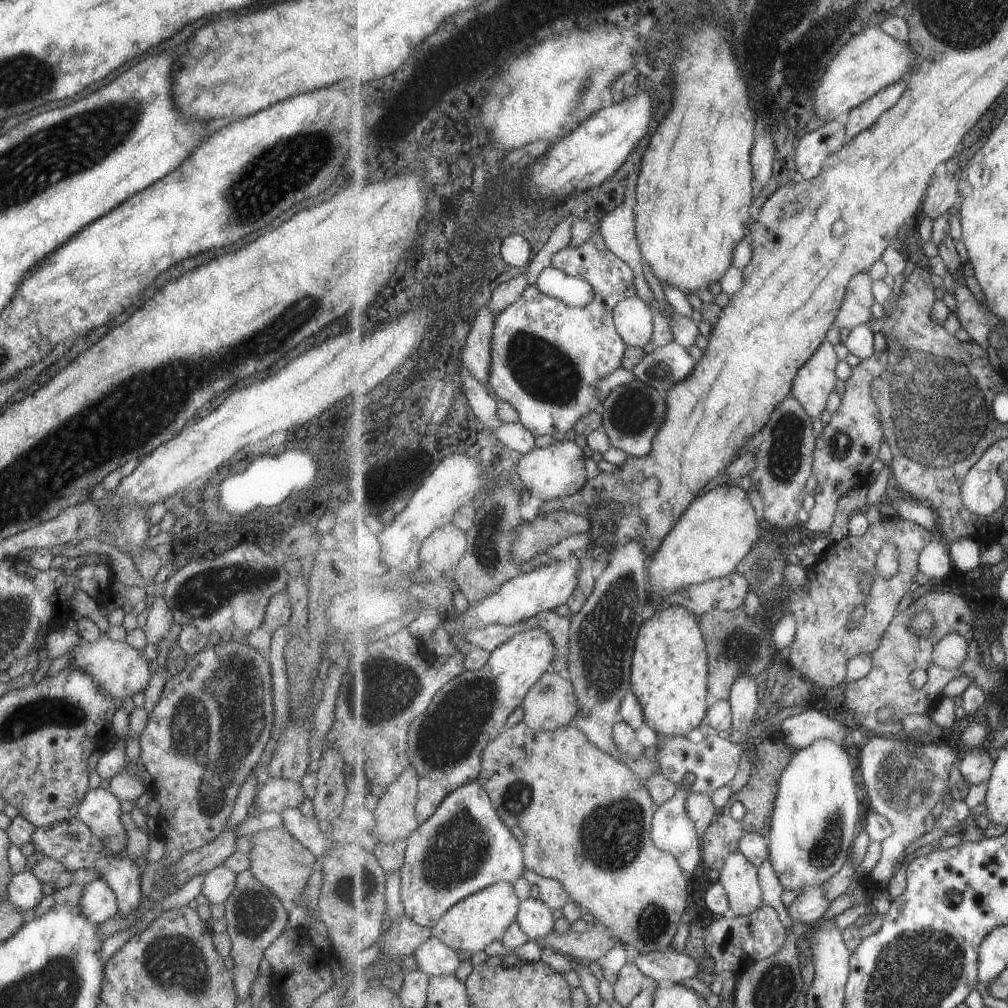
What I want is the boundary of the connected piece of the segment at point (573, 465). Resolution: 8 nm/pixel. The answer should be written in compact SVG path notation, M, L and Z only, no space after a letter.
M558 437L551 445L535 447L531 452L522 455L517 472L528 494L546 503L574 495L584 488L584 484L588 482L586 460L583 447L577 442Z

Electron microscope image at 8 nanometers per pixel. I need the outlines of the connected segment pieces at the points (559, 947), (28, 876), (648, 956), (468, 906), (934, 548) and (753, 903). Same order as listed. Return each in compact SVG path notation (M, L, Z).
M607 928L603 930L568 934L557 934L553 929L546 937L536 942L540 948L549 948L568 959L581 962L598 961L613 947L624 947L620 940L610 935Z
M31 871L12 874L11 880L6 886L8 899L15 908L21 911L35 908L43 897L39 885L40 882L33 876Z
M667 948L661 952L653 951L652 953L641 953L634 958L634 962L652 982L661 982L661 980L669 980L669 982L678 983L685 978L693 978L699 972L699 964L687 956L687 951L681 953L672 951Z
M499 881L474 892L452 906L432 928L432 936L442 940L453 950L475 954L485 950L491 942L501 941L508 928L518 920L520 899L512 883Z
M940 535L921 551L918 567L930 579L943 578L954 567L950 550L941 542Z
M740 850L728 856L719 883L728 892L731 915L753 914L764 902L759 869Z

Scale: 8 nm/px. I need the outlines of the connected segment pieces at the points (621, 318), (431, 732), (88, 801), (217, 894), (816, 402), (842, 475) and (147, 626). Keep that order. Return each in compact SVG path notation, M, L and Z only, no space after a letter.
M637 294L617 304L614 315L620 335L629 347L643 347L653 338L653 309Z
M534 628L516 634L505 644L496 648L480 671L466 670L450 680L435 693L427 710L413 721L408 732L408 755L420 776L418 803L416 806L420 820L427 820L453 791L474 783L482 771L483 754L488 744L505 730L507 718L513 710L524 703L533 685L547 672L551 672L551 661L556 654L553 638L546 628Z
M88 789L77 803L76 817L111 851L125 850L125 832L119 822L119 801L108 789Z
M217 865L204 874L199 892L207 899L209 905L224 903L235 886L236 876L223 865Z
M826 338L797 373L791 395L801 401L809 416L813 418L820 418L823 410L827 408L829 394L837 382L837 374L835 374L837 364L839 358L835 346L829 338Z
M884 349L875 352L870 358L863 359L852 368L851 376L845 381L845 391L836 412L831 416L828 425L818 436L814 454L813 475L817 480L815 488L815 504L809 511L809 518L804 526L819 534L827 535L835 522L837 502L843 499L853 488L871 482L873 462L879 458L879 448L886 437L880 418L881 407L872 393L873 381L886 372L889 354Z
M159 589L154 596L146 621L142 627L144 630L143 644L157 645L173 622L172 612L169 610L166 600Z

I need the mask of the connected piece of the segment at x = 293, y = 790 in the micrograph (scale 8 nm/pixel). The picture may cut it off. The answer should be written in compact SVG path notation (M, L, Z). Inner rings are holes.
M271 778L259 787L254 797L260 813L264 811L281 812L284 808L299 807L303 802L303 789L300 782L284 779Z

